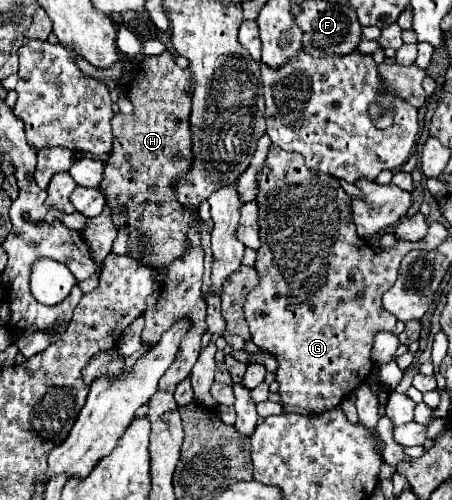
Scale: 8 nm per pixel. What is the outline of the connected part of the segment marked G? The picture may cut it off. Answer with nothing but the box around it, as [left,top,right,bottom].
[244,146,428,416]

